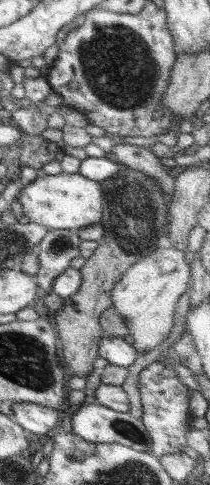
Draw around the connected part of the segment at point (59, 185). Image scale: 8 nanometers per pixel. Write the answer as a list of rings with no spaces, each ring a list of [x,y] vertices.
[[[62,172],[26,182],[17,200],[21,205],[22,215],[32,224],[46,226],[50,231],[78,230],[102,221],[103,195],[104,192],[98,182],[88,180],[78,173]]]

